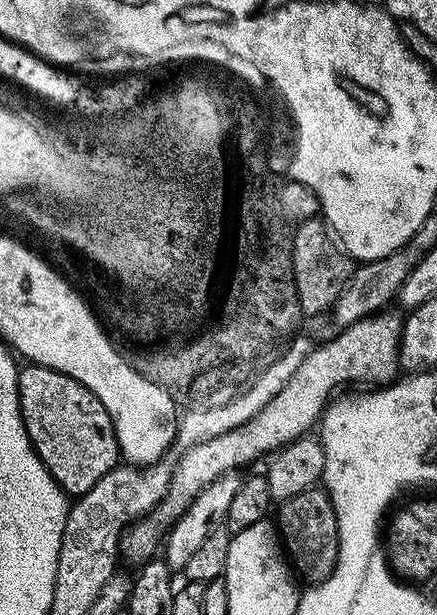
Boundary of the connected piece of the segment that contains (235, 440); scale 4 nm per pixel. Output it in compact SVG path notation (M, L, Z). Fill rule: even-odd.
M380 310L361 318L347 328L336 331L336 336L325 341L320 348L319 345L312 347L301 366L297 366L293 378L285 382L281 394L277 394L277 398L273 398L269 406L262 408L240 428L209 438L184 452L169 482L169 490L163 501L155 507L154 513L134 521L124 531L119 542L122 559L127 559L134 566L146 564L158 553L155 552L158 548L160 551L165 540L165 526L180 520L195 496L201 494L201 490L208 488L226 472L243 470L246 464L253 463L258 456L274 454L284 444L291 444L299 436L308 435L320 423L329 401L335 396L335 388L346 380L352 380L355 384L371 384L367 386L386 386L392 383L401 370L399 341L403 335L404 317L398 311L391 311Z

